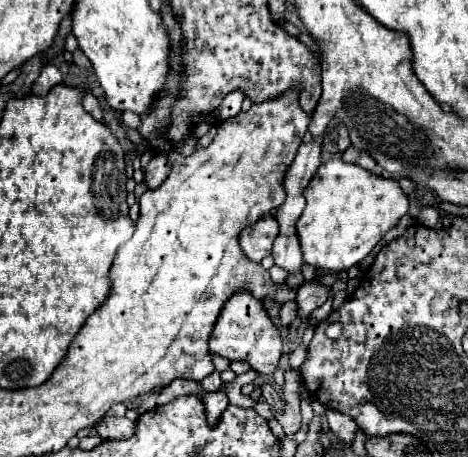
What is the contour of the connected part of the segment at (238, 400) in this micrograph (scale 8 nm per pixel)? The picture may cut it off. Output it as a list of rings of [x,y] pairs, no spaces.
[[[250,370],[250,372],[246,372],[246,374],[240,374],[240,376],[236,376],[232,382],[228,382],[228,384],[222,384],[222,392],[226,392],[228,394],[228,400],[230,400],[230,404],[236,404],[236,406],[242,406],[242,408],[252,408],[256,402],[254,400],[250,400],[248,396],[242,396],[242,392],[240,392],[240,388],[244,386],[244,384],[250,384],[250,382],[254,382],[258,378],[258,374],[254,372],[254,370]]]

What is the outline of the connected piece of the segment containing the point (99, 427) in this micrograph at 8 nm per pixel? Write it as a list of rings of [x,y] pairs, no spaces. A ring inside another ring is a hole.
[[[110,416],[102,418],[102,422],[98,422],[94,428],[102,438],[108,440],[128,440],[130,434],[136,432],[136,424],[130,418],[110,418]]]

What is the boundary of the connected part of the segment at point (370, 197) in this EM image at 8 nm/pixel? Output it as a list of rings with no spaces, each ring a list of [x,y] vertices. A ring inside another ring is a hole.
[[[338,156],[320,164],[316,176],[304,190],[304,198],[306,208],[296,224],[304,262],[334,272],[348,270],[364,260],[410,208],[408,196],[396,180],[376,176]]]

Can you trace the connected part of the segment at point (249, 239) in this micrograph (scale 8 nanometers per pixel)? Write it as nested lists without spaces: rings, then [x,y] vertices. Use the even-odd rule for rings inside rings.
[[[264,214],[254,226],[250,226],[250,230],[242,232],[240,246],[250,260],[260,262],[262,258],[270,256],[270,250],[272,250],[276,236],[278,236],[276,218],[272,214]]]

